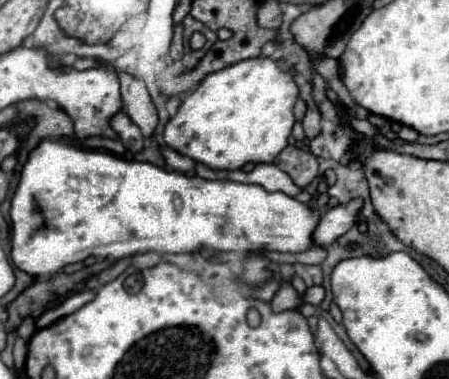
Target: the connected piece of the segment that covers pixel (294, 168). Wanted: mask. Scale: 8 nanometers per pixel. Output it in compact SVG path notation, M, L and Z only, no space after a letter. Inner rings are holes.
M286 146L274 160L274 164L284 170L296 186L306 188L318 176L318 160L312 152L298 150L296 146Z

